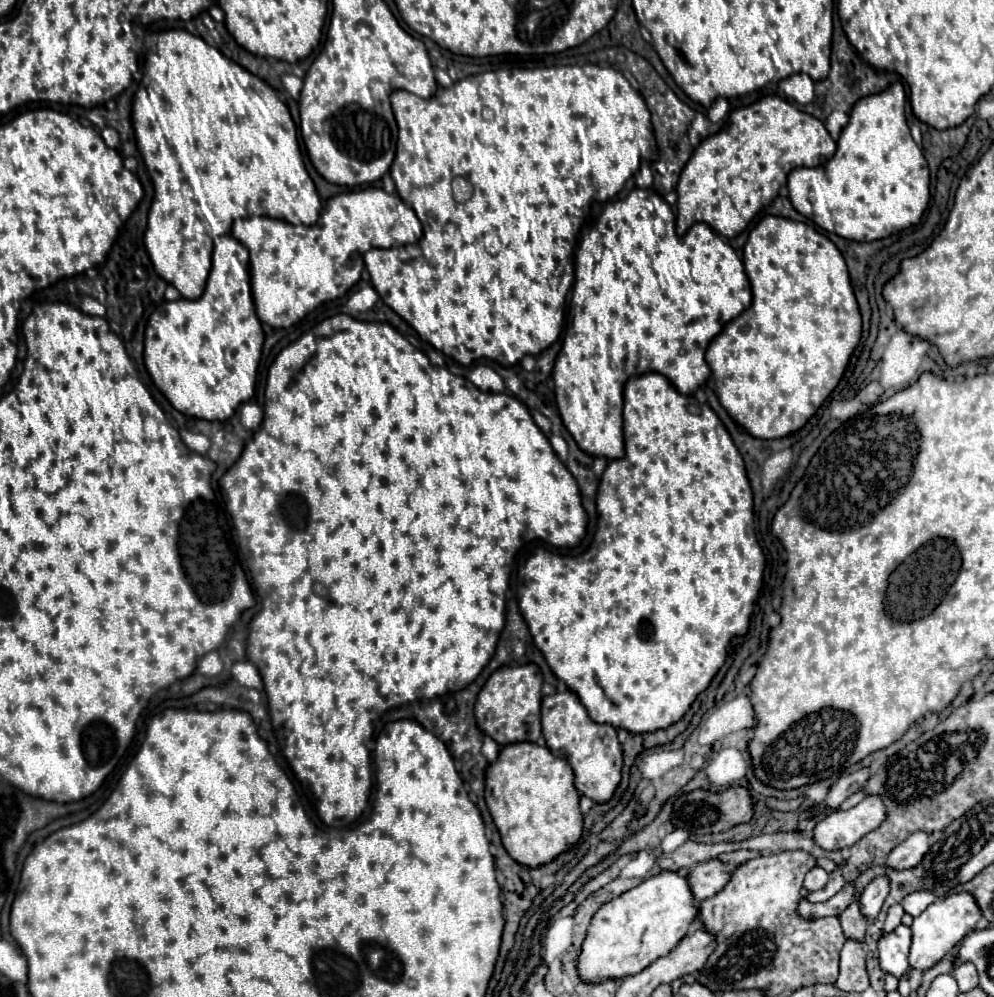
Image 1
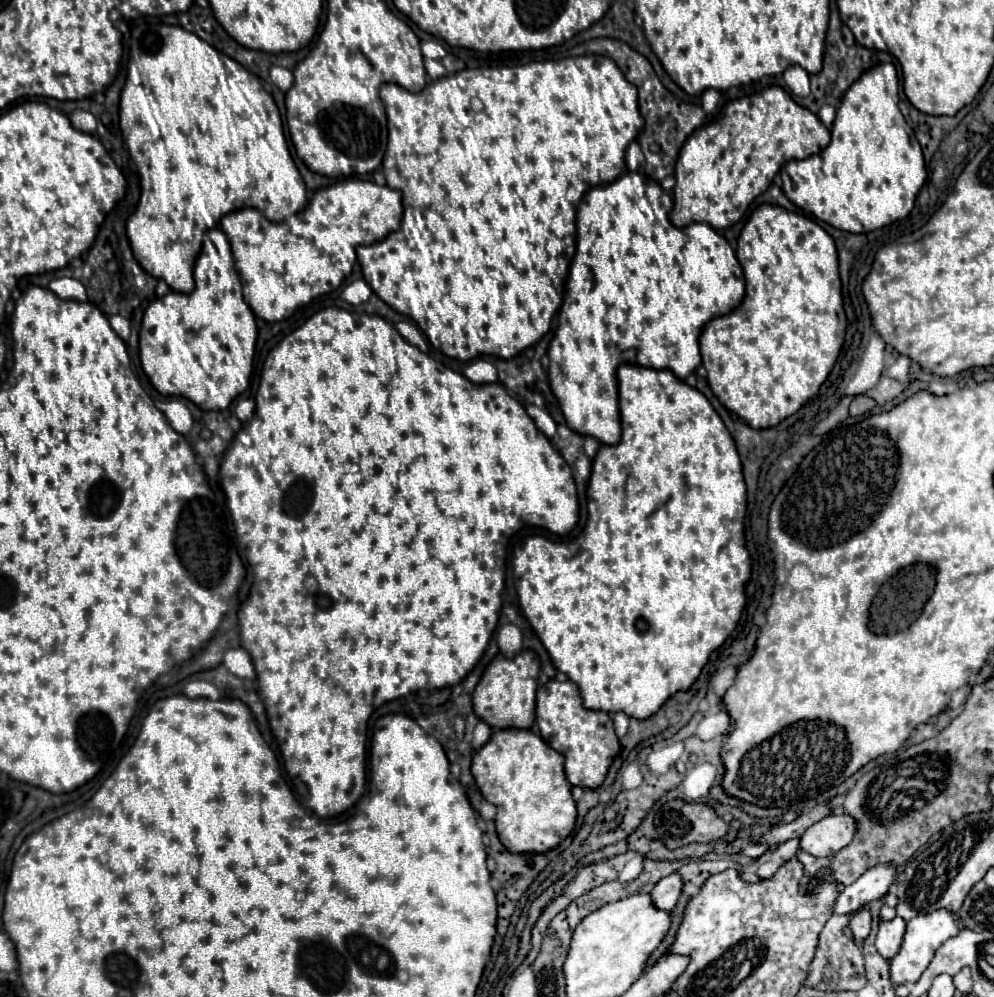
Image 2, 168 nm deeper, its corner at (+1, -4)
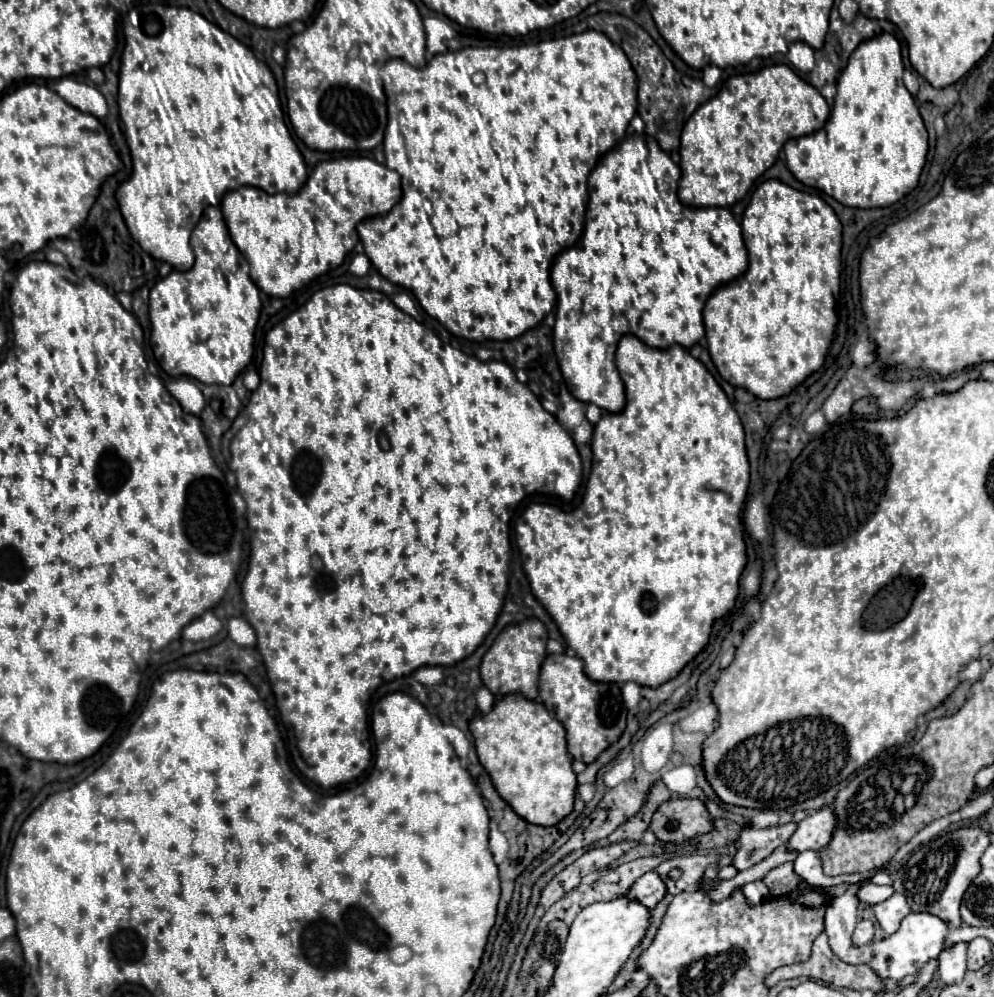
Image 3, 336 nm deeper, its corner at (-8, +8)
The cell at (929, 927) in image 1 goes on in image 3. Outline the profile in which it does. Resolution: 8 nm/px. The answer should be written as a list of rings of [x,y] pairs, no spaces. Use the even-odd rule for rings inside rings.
[[[912,912],[908,914],[898,932],[894,932],[894,936],[886,936],[880,942],[872,942],[866,946],[854,946],[852,942],[844,942],[842,946],[832,946],[832,952],[838,954],[838,958],[842,958],[846,964],[860,964],[866,962],[870,964],[870,968],[880,976],[880,978],[890,978],[890,980],[902,980],[908,974],[916,974],[930,958],[938,958],[938,954],[942,952],[944,946],[944,938],[948,934],[948,922],[934,916],[934,914],[926,914],[926,912]]]

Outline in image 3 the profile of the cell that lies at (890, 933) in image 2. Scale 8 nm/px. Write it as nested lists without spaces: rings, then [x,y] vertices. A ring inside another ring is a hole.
[[[894,894],[892,898],[888,898],[882,904],[872,906],[874,914],[878,918],[878,924],[882,926],[882,930],[886,934],[894,934],[900,928],[900,922],[904,920],[904,916],[910,914],[910,906],[906,902],[906,898],[902,898],[902,894]]]

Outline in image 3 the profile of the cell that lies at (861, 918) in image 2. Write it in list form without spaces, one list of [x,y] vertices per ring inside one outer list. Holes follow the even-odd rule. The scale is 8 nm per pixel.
[[[860,920],[856,924],[856,930],[854,930],[854,936],[852,936],[852,942],[854,946],[862,946],[862,944],[870,944],[874,938],[874,924],[870,920]]]

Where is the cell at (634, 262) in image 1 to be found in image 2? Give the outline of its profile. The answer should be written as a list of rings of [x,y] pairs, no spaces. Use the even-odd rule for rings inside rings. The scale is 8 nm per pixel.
[[[625,172],[621,174],[617,180],[605,184],[605,186],[595,186],[591,190],[587,190],[579,202],[577,208],[577,252],[575,258],[569,266],[569,274],[565,280],[565,294],[563,294],[563,304],[559,308],[557,314],[557,326],[553,332],[553,340],[549,344],[547,356],[549,356],[549,382],[551,382],[551,390],[559,400],[559,406],[563,410],[565,422],[571,430],[575,430],[577,434],[589,434],[595,436],[599,442],[603,444],[617,444],[621,438],[621,418],[619,418],[619,400],[617,400],[617,368],[625,362],[629,364],[637,364],[637,366],[647,366],[647,368],[669,368],[677,378],[687,378],[699,364],[701,364],[701,356],[699,356],[699,334],[701,328],[717,316],[727,314],[729,310],[733,310],[741,298],[745,296],[745,278],[743,278],[743,270],[741,264],[737,262],[737,256],[733,252],[733,248],[729,246],[729,242],[717,234],[717,230],[713,230],[709,224],[693,223],[685,228],[677,228],[671,224],[669,220],[669,211],[673,207],[673,201],[666,192],[651,180],[647,174],[643,172]]]

